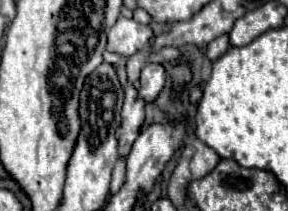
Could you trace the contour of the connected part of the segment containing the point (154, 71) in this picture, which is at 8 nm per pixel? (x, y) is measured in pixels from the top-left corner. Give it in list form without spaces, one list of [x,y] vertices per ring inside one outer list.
[[[151,63],[145,65],[141,71],[141,87],[139,87],[139,99],[143,99],[145,103],[155,103],[157,95],[161,93],[163,85],[165,85],[165,69],[159,63]]]

